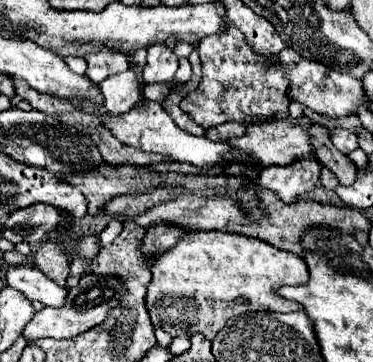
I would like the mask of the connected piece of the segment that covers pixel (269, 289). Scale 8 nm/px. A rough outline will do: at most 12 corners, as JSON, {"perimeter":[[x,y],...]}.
{"perimeter":[[190,232],[152,262],[146,308],[214,340],[244,312],[296,312],[294,252]]}

